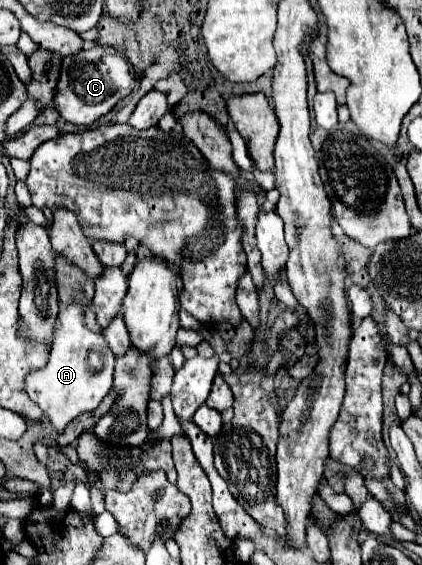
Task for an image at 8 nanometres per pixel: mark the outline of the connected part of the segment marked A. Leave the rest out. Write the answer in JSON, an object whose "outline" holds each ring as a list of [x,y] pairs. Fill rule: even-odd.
{"outline":[[[78,291],[74,299],[60,311],[50,349],[50,361],[46,363],[46,367],[40,371],[32,371],[26,377],[28,395],[44,411],[46,419],[56,431],[62,431],[68,421],[72,421],[80,413],[96,409],[112,389],[114,353],[110,351],[102,333],[92,333],[86,327],[84,311],[88,305],[80,301],[82,297],[84,293]]]}

